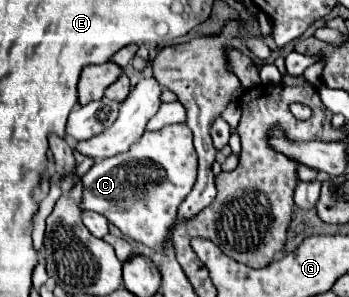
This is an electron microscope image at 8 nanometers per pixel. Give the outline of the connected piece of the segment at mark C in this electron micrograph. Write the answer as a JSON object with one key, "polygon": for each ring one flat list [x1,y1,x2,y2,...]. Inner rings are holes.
{"polygon":[[172,124,172,126,164,126,156,132,144,132,144,136,130,148,130,152,94,162,94,166,82,178,84,190,82,190,80,208,94,210,94,212,106,216,108,222,112,222,124,236,160,250,164,244,164,238,168,236,168,226,176,218,178,206,182,204,182,200,190,194,190,190,194,186,196,170,198,170,198,156,196,156,194,144,192,144,192,132,186,124],[138,166,152,166,158,172,152,172,152,176,156,174,154,178,144,178,140,174,140,170,136,170]]}

